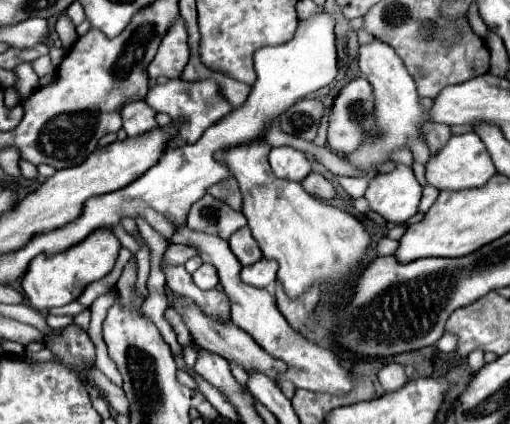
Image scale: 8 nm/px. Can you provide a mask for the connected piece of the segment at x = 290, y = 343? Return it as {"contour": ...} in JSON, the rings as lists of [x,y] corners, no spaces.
{"contour":[[[179,226],[173,236],[169,238],[169,244],[187,244],[187,246],[195,246],[195,250],[199,250],[199,258],[203,262],[209,262],[217,268],[219,278],[221,278],[221,286],[225,290],[225,294],[231,300],[231,322],[235,326],[239,326],[241,330],[245,330],[247,334],[253,336],[253,340],[273,358],[283,360],[285,364],[289,364],[289,370],[283,374],[283,378],[287,380],[313,380],[313,390],[317,392],[329,392],[333,396],[343,396],[349,394],[355,386],[353,382],[353,374],[349,370],[343,370],[343,366],[339,366],[339,358],[337,354],[333,354],[333,350],[321,348],[319,344],[309,342],[307,338],[303,338],[299,332],[291,330],[291,326],[287,324],[287,320],[283,318],[283,314],[279,312],[277,304],[275,304],[275,296],[265,290],[265,288],[255,288],[255,286],[247,286],[239,274],[241,274],[241,264],[235,258],[235,254],[229,250],[227,240],[219,238],[219,236],[211,236],[211,234],[203,234],[197,230],[191,230],[189,226]]]}

